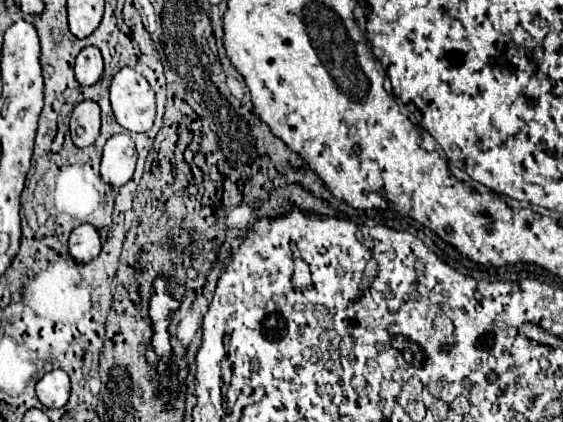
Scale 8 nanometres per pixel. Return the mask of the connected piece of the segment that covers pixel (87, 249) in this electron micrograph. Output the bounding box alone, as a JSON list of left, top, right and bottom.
[68,224,100,264]

